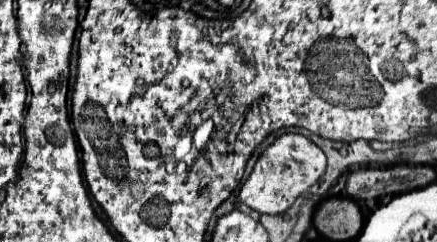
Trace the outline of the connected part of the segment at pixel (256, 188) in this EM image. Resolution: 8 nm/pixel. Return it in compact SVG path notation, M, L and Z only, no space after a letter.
M285 133L259 155L249 179L239 191L239 199L259 213L285 213L293 201L325 173L325 167L327 159L313 141L299 133Z

